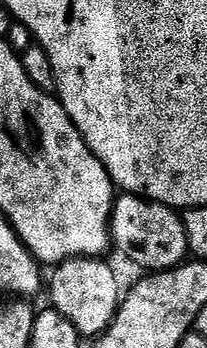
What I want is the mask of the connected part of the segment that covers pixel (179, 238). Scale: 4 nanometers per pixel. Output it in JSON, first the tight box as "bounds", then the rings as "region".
{"bounds":[110,193,189,273],"region":[[[124,193],[115,200],[110,235],[115,249],[117,247],[124,256],[150,273],[170,271],[181,266],[189,256],[185,220],[173,208],[143,196]]]}

